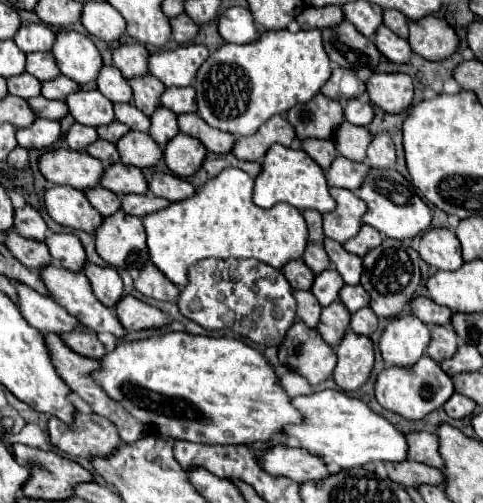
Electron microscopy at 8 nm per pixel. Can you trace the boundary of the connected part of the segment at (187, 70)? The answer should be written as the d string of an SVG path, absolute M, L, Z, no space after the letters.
M189 44L175 50L161 48L149 56L149 72L165 86L189 86L209 50L203 44Z

